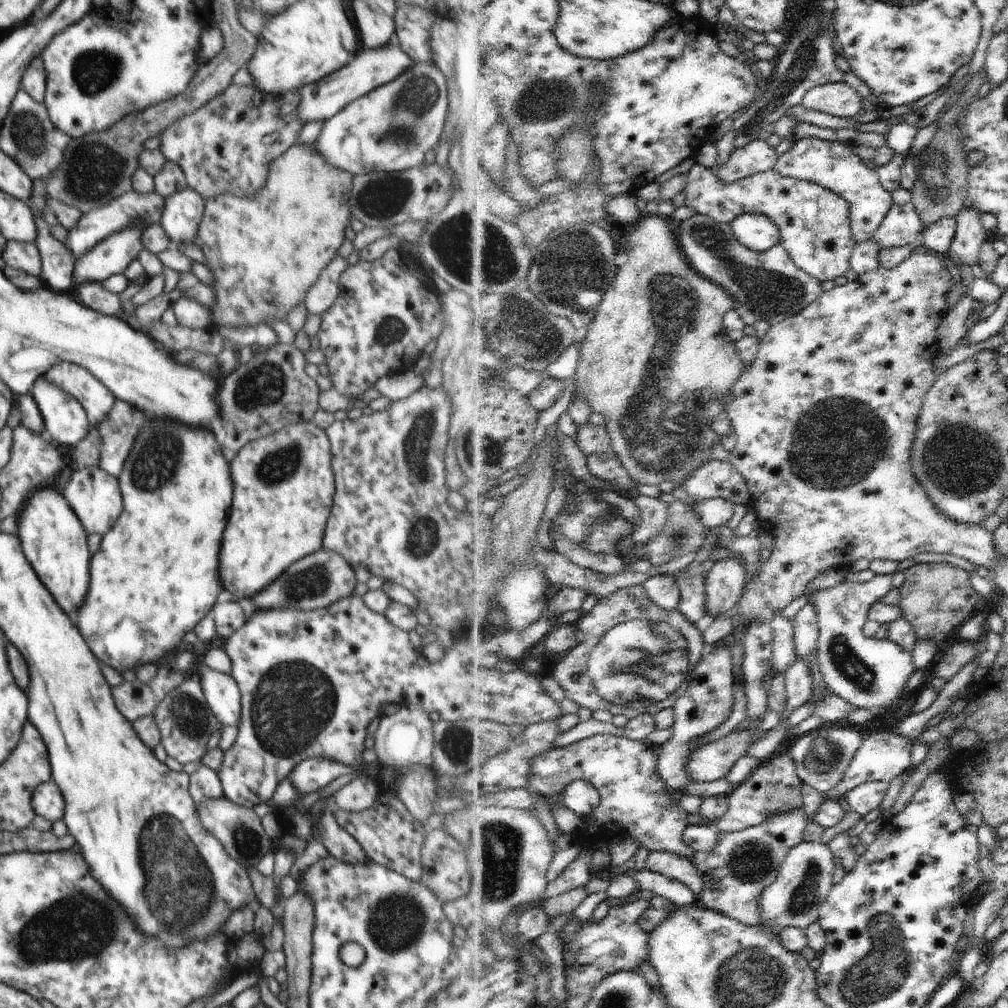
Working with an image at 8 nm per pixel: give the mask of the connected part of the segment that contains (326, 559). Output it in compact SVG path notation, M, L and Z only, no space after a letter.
M324 549L295 561L279 578L249 599L255 612L269 609L314 611L327 608L352 595L356 585L355 572L347 561Z

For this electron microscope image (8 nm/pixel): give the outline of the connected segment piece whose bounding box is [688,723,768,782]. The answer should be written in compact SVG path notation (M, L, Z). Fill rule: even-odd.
M742 724L728 736L714 741L705 747L698 748L692 754L692 762L688 772L694 780L714 782L727 778L732 769L748 750L762 738L766 738L768 730L761 730L760 724Z

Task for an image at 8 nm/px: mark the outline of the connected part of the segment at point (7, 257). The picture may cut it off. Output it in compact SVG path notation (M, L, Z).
M10 241L1 258L9 268L14 268L32 277L41 277L40 252L34 243Z

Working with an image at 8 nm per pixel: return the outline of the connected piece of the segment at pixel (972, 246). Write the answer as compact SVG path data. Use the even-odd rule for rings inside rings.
M965 205L956 214L956 234L946 252L947 255L950 254L950 258L956 260L956 264L972 268L979 262L980 246L988 238L980 215L978 208L966 208Z

